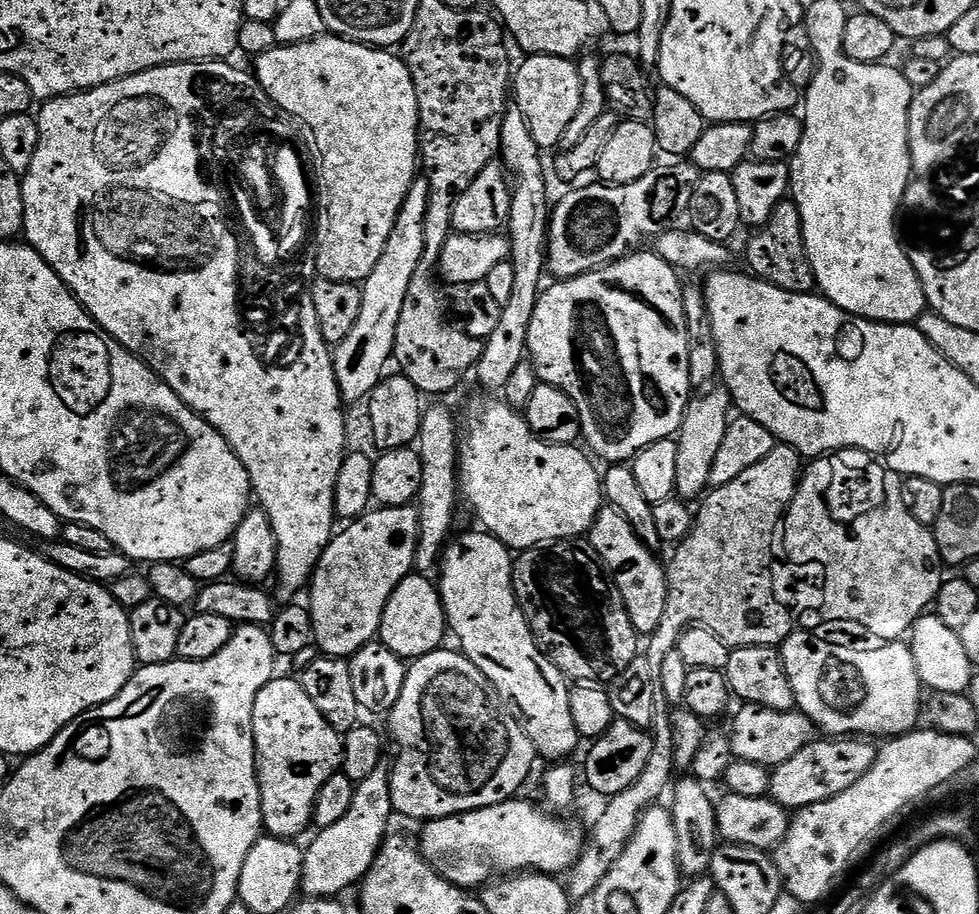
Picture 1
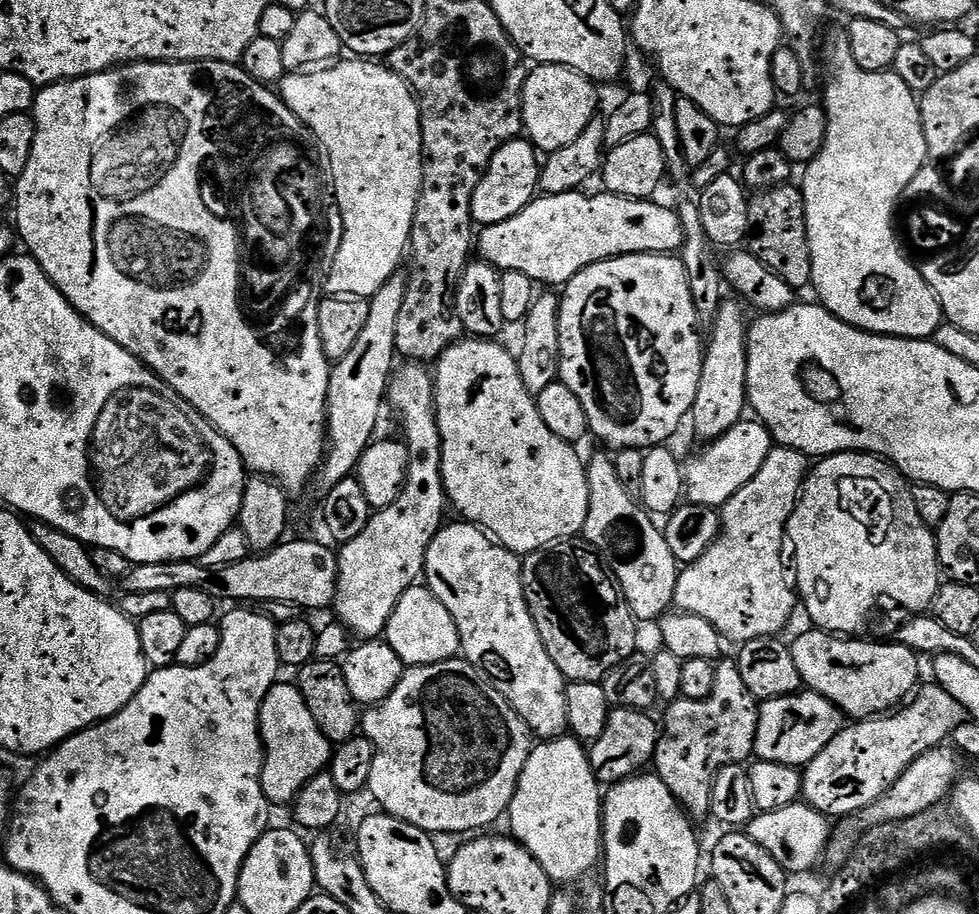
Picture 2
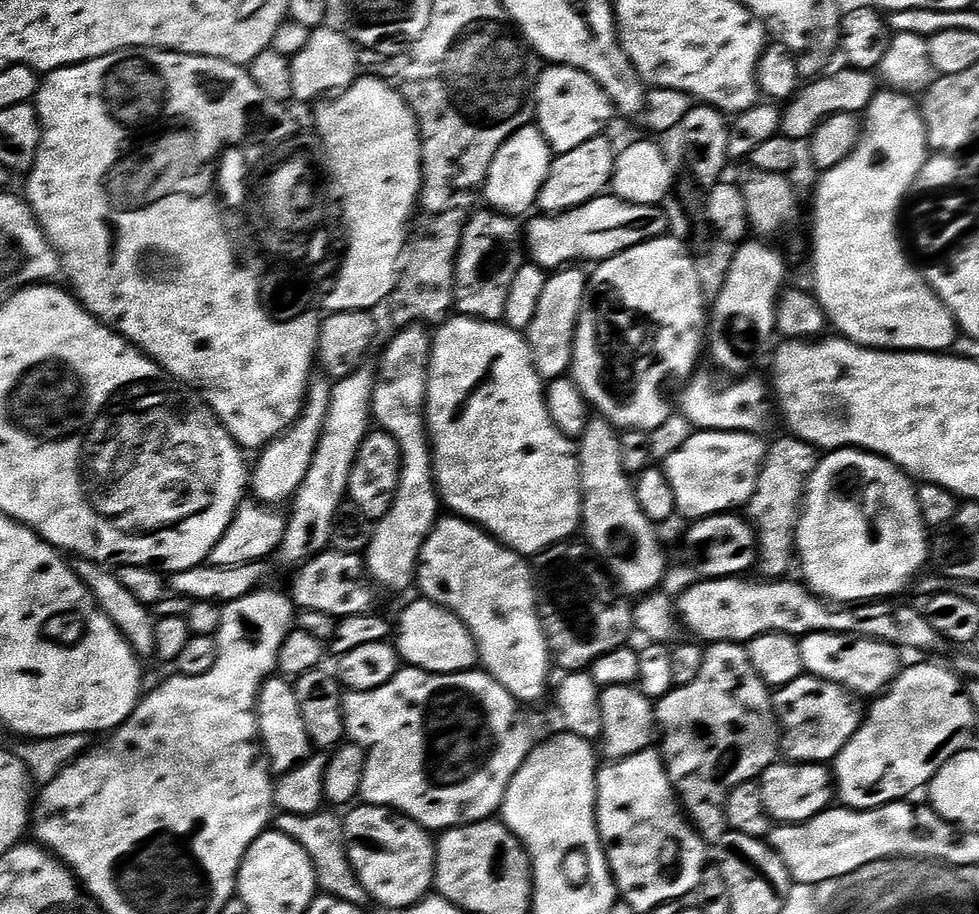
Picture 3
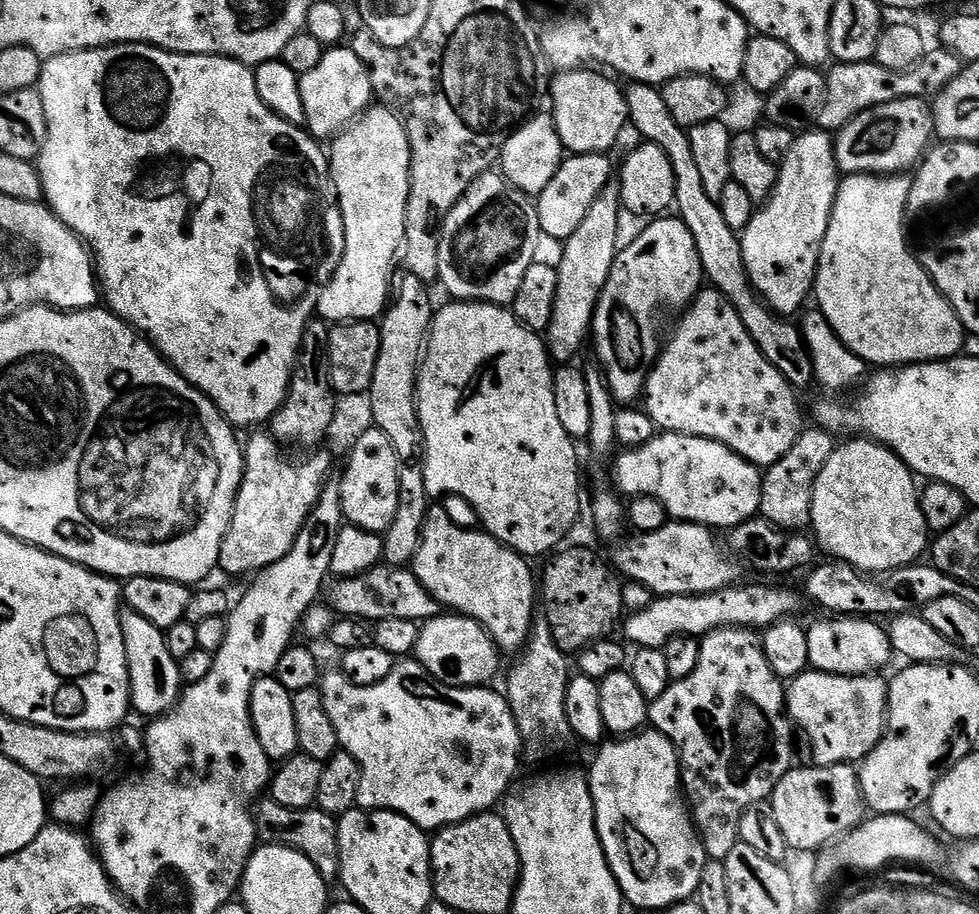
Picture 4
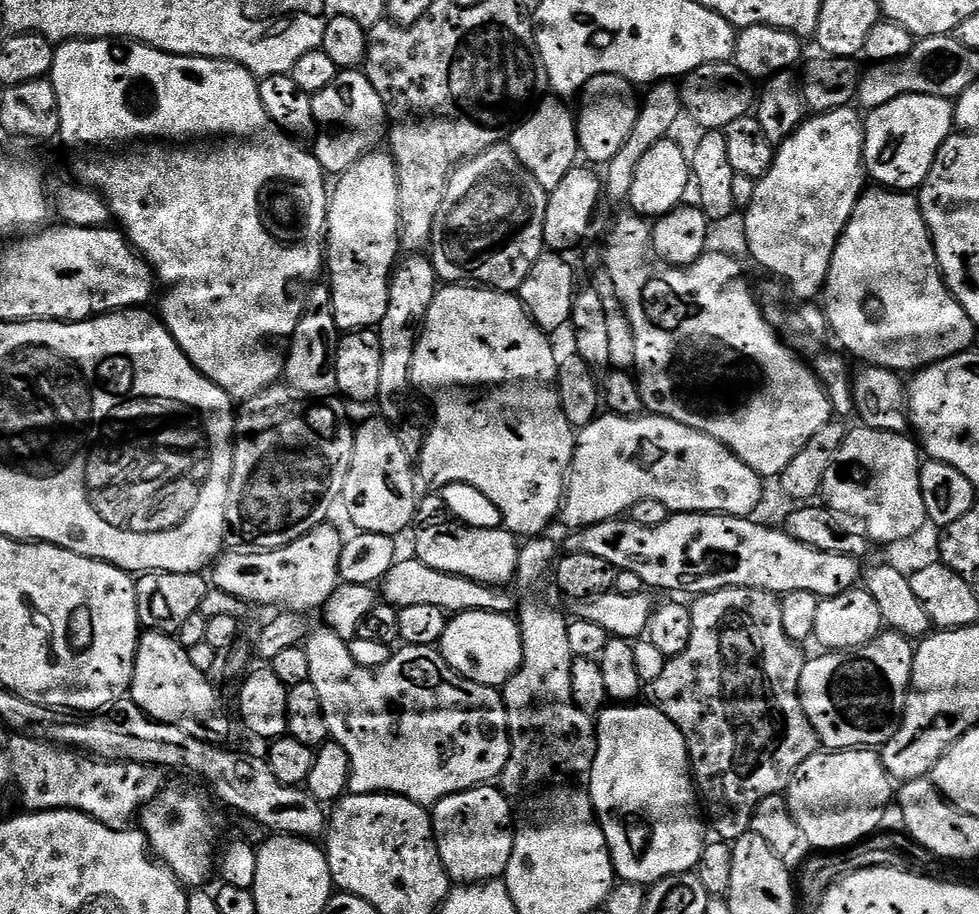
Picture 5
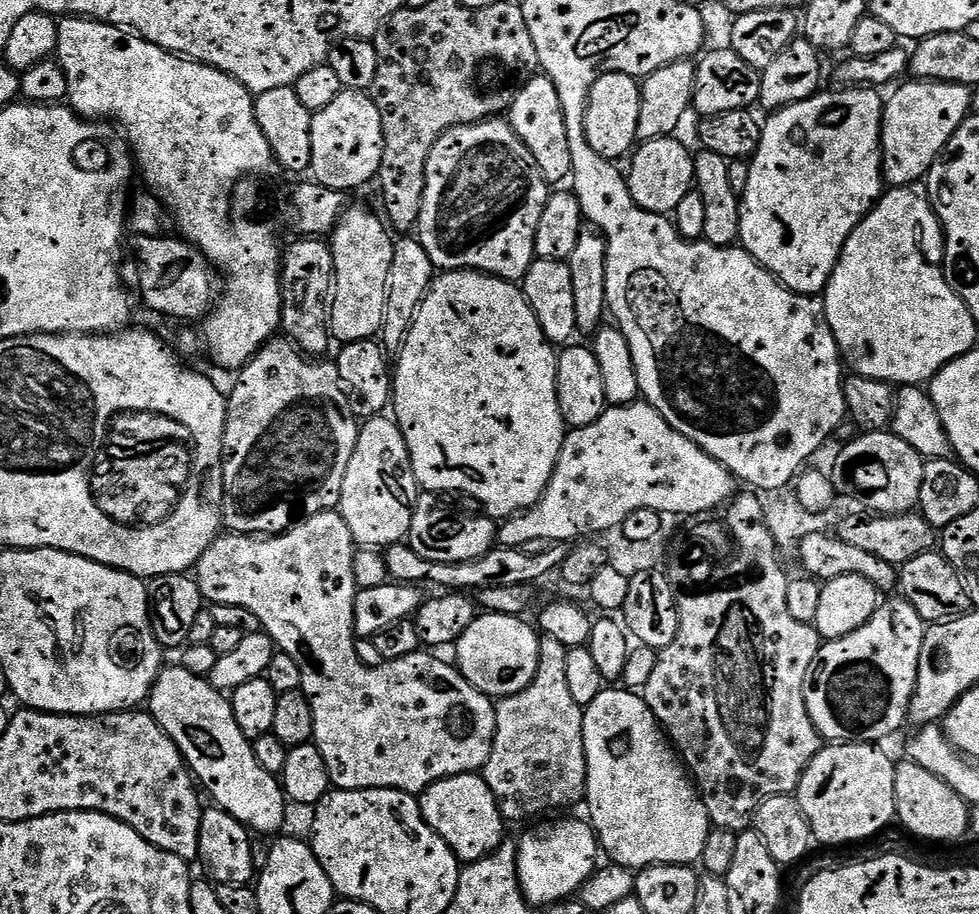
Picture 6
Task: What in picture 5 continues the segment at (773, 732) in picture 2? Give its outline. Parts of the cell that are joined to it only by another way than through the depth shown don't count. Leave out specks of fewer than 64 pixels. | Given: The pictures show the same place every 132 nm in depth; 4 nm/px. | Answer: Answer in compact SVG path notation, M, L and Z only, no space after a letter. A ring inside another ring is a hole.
M891 630L881 631L869 644L860 648L849 648L846 652L825 651L807 661L800 679L800 701L802 710L814 726L821 745L828 750L849 748L879 749L896 730L898 717L904 711L904 701L912 687L913 641Z

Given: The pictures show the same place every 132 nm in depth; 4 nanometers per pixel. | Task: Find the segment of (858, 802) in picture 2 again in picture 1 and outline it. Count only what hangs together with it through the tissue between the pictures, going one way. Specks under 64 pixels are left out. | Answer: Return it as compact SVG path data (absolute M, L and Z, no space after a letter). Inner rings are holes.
M816 738L807 744L794 758L786 758L779 766L771 769L771 799L789 810L799 810L806 806L814 806L818 802L826 802L834 798L834 794L842 794L842 790L850 790L870 766L874 766L877 745L868 738Z

